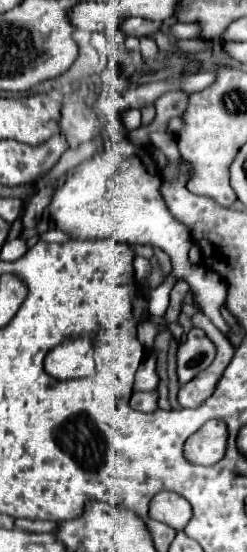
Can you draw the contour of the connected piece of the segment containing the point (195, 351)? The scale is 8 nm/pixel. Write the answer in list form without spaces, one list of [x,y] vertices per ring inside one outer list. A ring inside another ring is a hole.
[[[192,328],[190,334],[188,334],[188,340],[178,346],[178,354],[176,354],[176,362],[178,362],[178,368],[176,368],[178,382],[180,384],[186,384],[198,372],[206,370],[212,364],[214,354],[216,354],[214,344],[204,334],[204,330]]]

